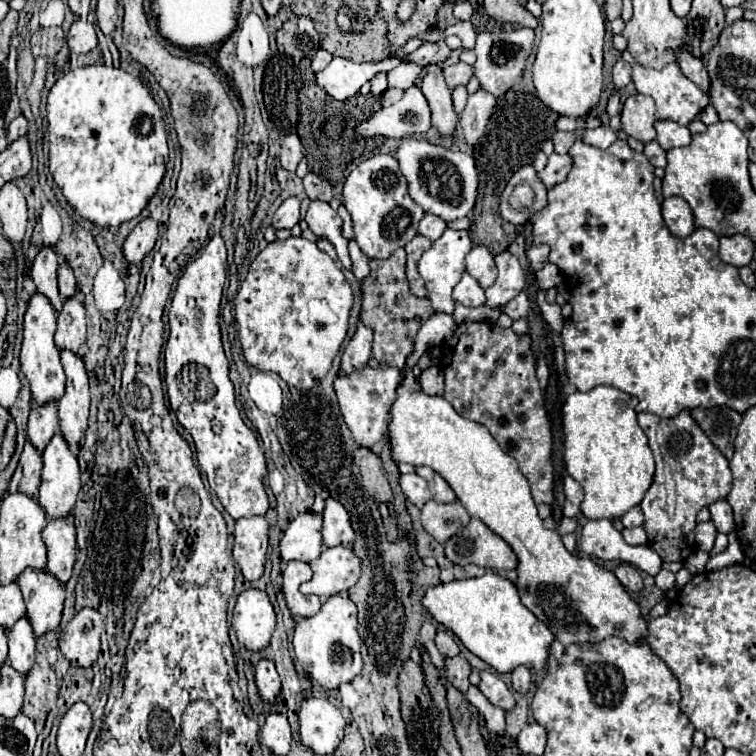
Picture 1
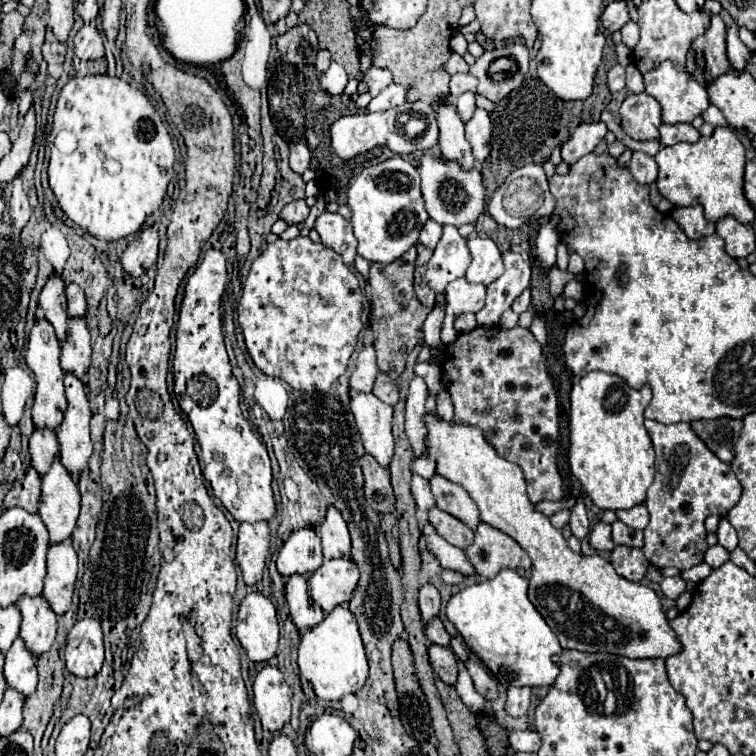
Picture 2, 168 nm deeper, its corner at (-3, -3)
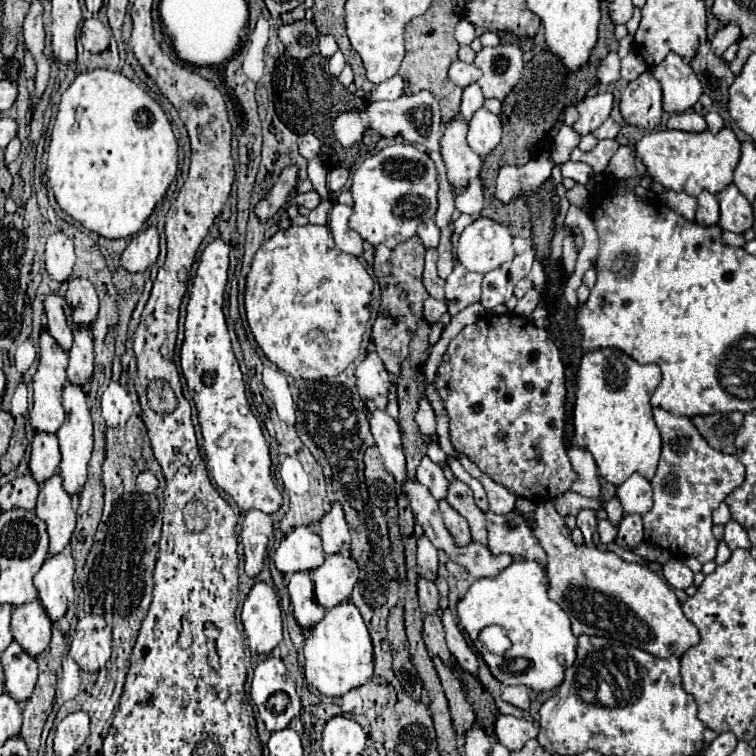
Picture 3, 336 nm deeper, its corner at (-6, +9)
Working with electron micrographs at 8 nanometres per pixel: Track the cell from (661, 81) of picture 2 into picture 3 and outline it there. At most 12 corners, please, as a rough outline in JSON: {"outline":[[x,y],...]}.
{"outline":[[675,52],[651,72],[669,114],[703,94],[697,74]]}

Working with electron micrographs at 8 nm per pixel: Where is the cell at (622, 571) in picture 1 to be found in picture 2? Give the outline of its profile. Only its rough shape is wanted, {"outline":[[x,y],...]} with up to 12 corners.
{"outline":[[614,546],[610,562],[614,570],[640,582],[648,560],[642,548]]}

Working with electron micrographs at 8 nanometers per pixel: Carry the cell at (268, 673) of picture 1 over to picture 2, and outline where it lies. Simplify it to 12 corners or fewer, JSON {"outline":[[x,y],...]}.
{"outline":[[276,666],[258,672],[252,702],[262,728],[290,720],[292,690]]}

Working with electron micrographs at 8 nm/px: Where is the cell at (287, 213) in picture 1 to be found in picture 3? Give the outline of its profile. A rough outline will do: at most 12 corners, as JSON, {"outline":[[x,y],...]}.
{"outline":[[315,190],[295,196],[297,206],[309,210],[319,204]]}

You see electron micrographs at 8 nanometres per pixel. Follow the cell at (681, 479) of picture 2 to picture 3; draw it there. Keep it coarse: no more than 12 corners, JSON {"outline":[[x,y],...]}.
{"outline":[[653,408],[663,438],[645,542],[715,558],[711,512],[745,482],[687,416]]}

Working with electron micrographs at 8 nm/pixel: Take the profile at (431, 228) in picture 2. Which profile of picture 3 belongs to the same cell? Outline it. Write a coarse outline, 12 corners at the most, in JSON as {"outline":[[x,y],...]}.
{"outline":[[435,220],[419,224],[417,236],[427,248],[437,248],[441,230]]}

